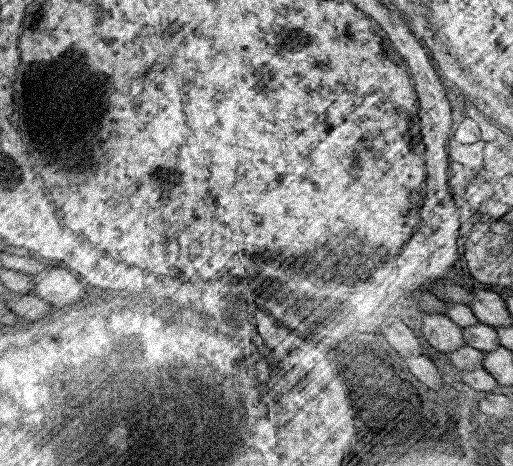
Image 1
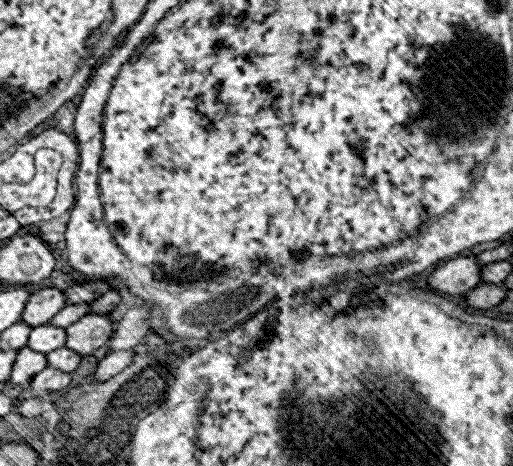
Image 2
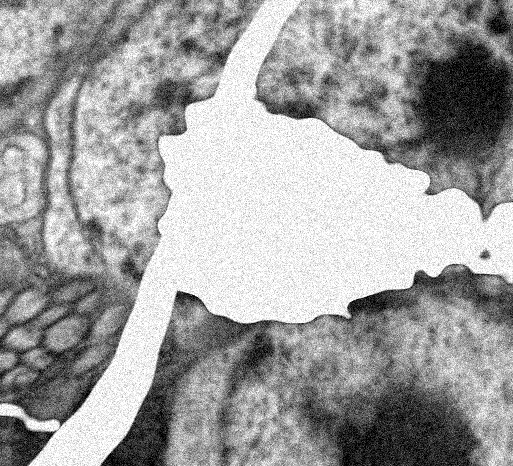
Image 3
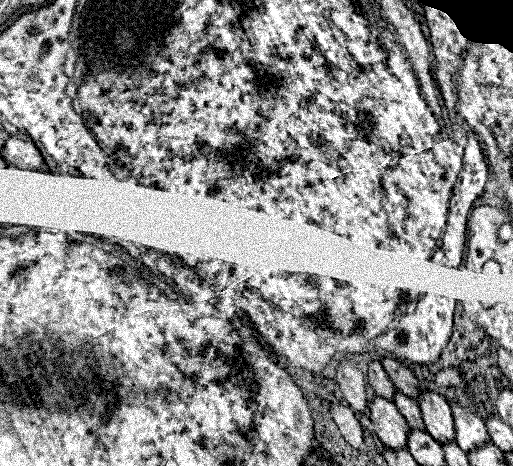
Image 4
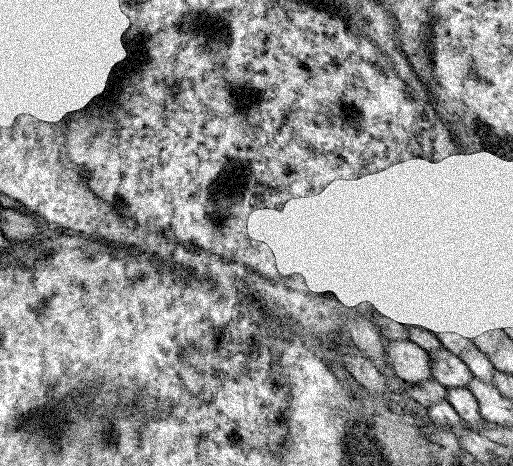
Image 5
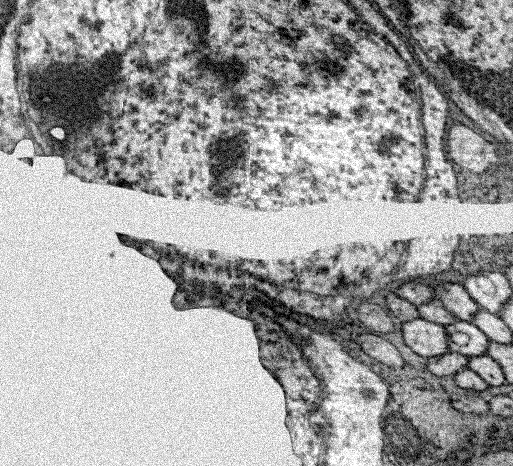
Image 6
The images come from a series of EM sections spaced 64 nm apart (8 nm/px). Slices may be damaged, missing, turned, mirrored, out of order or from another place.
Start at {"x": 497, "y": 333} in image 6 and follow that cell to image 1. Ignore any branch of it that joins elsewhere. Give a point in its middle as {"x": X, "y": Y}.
{"x": 512, "y": 338}

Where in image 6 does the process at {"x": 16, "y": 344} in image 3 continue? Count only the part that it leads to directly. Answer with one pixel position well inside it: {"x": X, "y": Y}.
{"x": 478, "y": 346}

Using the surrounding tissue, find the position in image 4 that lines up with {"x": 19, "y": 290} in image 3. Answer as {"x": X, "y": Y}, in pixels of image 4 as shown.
{"x": 455, "y": 413}

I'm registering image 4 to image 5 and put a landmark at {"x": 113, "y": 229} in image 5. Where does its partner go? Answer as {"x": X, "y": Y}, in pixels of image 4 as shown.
{"x": 108, "y": 173}

